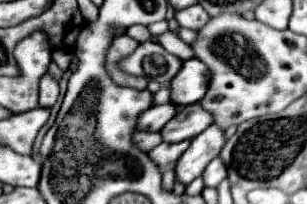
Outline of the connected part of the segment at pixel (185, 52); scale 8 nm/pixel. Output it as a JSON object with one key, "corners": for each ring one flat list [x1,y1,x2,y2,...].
{"corners":[[171,19,168,21,168,26,169,29,166,33,153,40,165,48,167,52,176,55,181,58,181,60,189,60,189,58,193,58,193,50,190,45,182,41,177,34,173,32,179,27,178,22,175,19]]}

